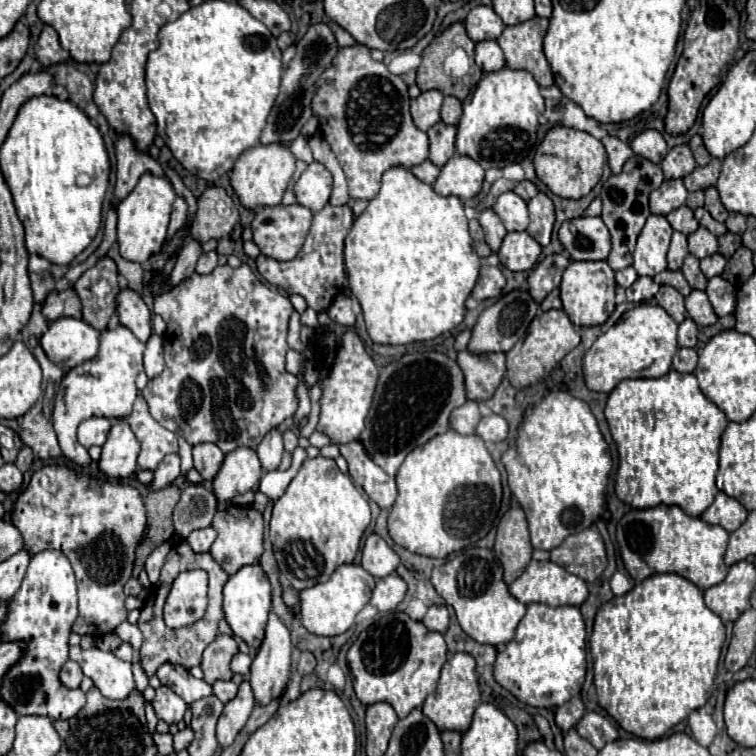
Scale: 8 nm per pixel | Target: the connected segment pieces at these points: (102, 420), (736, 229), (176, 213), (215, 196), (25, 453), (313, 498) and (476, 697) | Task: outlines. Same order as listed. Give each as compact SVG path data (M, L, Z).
M89 417L85 421L79 423L77 429L77 441L83 447L91 447L91 445L103 445L107 439L107 433L111 429L111 421L107 417Z
M729 213L725 225L727 225L727 229L731 233L743 233L745 231L745 221L747 221L745 215L741 215L741 213Z
M177 197L175 199L175 203L173 203L173 213L171 213L171 223L169 223L169 237L167 239L171 239L173 235L175 235L175 231L185 223L185 219L187 219L187 203L185 203L185 199L183 197Z
M209 187L199 197L197 215L193 219L191 237L205 243L229 235L239 221L239 211L233 199L221 187Z
M23 447L23 449L19 451L19 455L17 455L15 465L17 465L21 471L27 471L27 469L31 467L31 463L33 463L33 451L31 451L29 447Z
M321 455L307 459L273 505L269 537L281 575L297 591L325 583L339 565L355 559L369 521L369 501L351 477L341 473L333 459Z
M455 653L447 659L443 665L441 677L437 691L429 695L423 703L423 713L443 731L443 729L453 729L453 731L467 731L475 713L475 707L481 703L481 693L479 693L479 683L477 683L477 673L475 673L475 659L469 653Z

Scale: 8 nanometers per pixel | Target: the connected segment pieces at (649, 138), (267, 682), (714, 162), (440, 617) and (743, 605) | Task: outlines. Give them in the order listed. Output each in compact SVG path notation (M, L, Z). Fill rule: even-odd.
M647 129L647 131L639 133L639 135L631 141L631 149L633 149L637 155L641 155L641 157L653 161L653 163L661 163L661 161L665 159L667 151L669 151L669 149L667 149L667 143L665 143L665 139L663 139L663 135L661 135L657 129Z
M271 613L269 623L267 623L267 631L265 631L265 641L261 643L257 657L253 659L251 675L249 675L249 683L253 687L257 705L267 705L267 701L283 699L285 687L291 677L291 651L293 651L293 643L291 643L289 629L279 621L279 617L275 613Z
M711 159L705 167L695 167L683 181L687 191L697 191L697 189L707 189L713 187L717 183L721 171L721 161L719 159Z
M431 605L427 615L423 617L423 623L431 631L445 633L447 625L449 625L449 611L447 611L447 607L445 605Z
M751 561L735 563L725 581L705 589L705 605L723 621L735 621L749 605L755 585L755 567Z

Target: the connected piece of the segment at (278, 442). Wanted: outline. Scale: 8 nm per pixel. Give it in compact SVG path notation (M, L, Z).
M273 429L263 437L263 441L257 447L257 455L263 471L275 471L279 467L283 455L283 439L277 429Z

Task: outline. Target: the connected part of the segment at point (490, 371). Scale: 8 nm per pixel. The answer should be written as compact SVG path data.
M459 351L457 363L465 375L467 397L473 401L487 401L493 397L505 373L505 353L469 353Z

